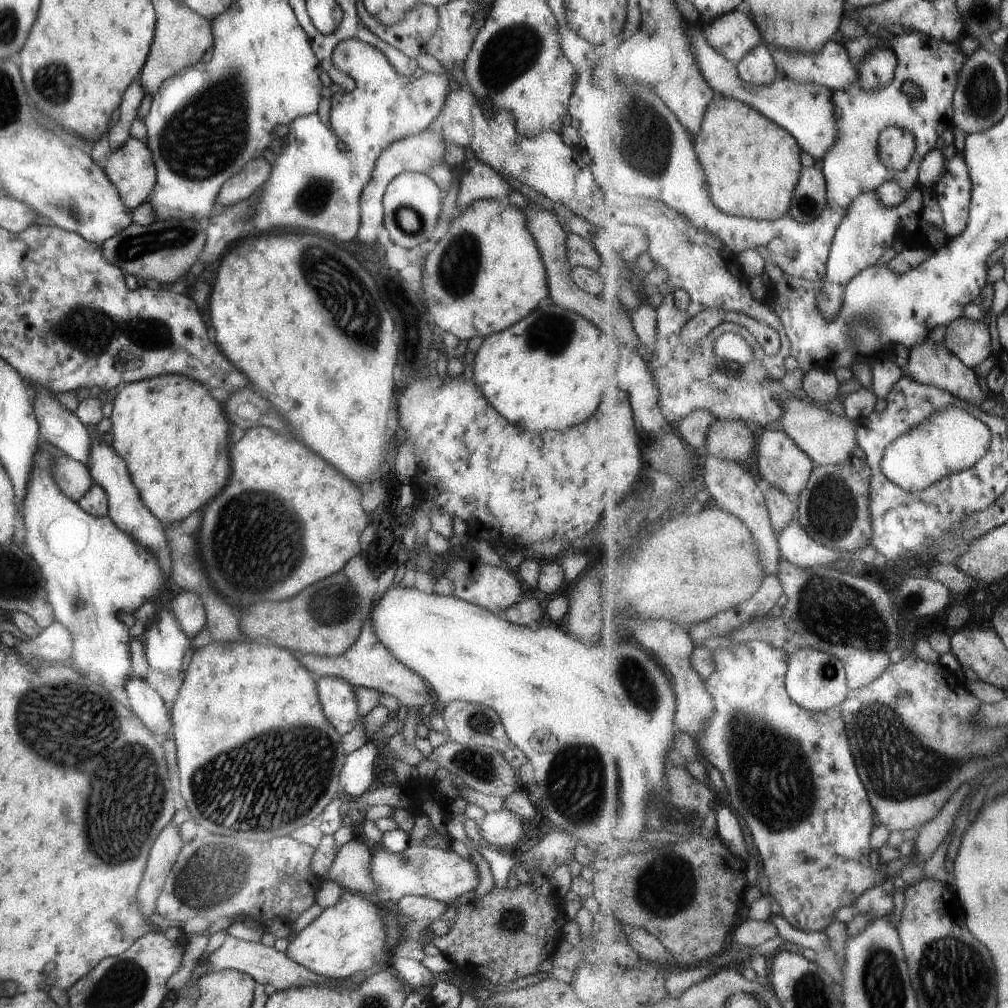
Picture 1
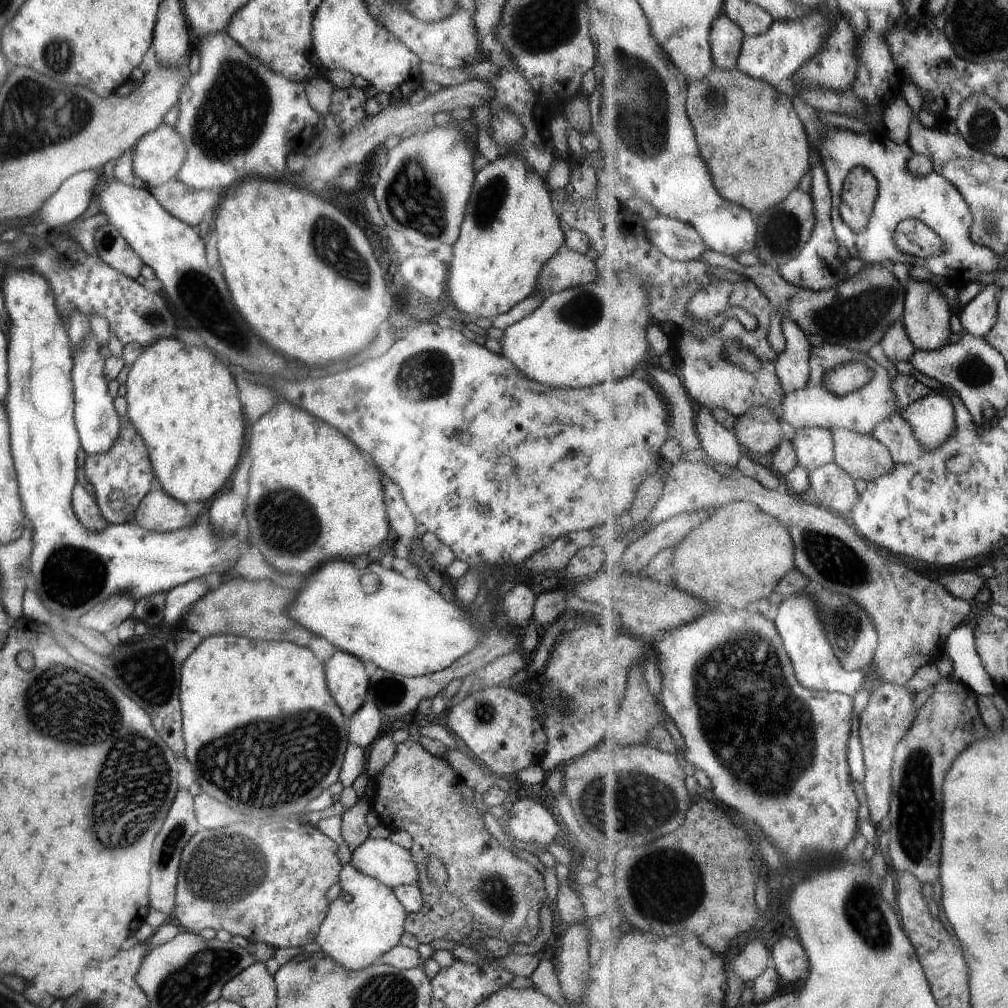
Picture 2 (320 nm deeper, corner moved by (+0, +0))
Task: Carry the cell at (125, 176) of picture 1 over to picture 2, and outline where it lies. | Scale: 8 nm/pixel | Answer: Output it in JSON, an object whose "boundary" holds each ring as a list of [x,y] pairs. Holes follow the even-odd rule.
{"boundary":[[[161,123],[146,132],[132,148],[132,173],[146,190],[176,176],[186,148],[175,127]]]}

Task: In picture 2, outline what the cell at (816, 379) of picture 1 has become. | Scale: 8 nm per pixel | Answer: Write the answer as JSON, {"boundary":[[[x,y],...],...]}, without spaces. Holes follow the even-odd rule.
{"boundary":[[[790,317],[782,318],[780,325],[785,340],[785,348],[783,352],[778,354],[776,373],[785,392],[790,393],[805,388],[806,384],[809,382],[810,353],[807,349],[811,348],[811,344],[809,344],[809,340],[807,340],[806,332],[803,332],[800,326],[797,326],[797,323],[791,320]]]}

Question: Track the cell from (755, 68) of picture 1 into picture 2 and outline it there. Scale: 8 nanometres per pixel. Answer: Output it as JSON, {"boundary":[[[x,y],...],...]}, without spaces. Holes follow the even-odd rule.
{"boundary":[[[811,12],[811,14],[807,14],[803,19],[799,19],[798,21],[775,21],[765,34],[746,35],[742,44],[742,53],[738,58],[737,68],[760,81],[770,82],[777,90],[782,91],[783,94],[793,97],[794,74],[803,68],[807,61],[816,57],[817,53],[822,52],[822,48],[829,42],[830,34],[833,32],[834,23],[832,19],[830,17],[824,17],[820,12]]]}

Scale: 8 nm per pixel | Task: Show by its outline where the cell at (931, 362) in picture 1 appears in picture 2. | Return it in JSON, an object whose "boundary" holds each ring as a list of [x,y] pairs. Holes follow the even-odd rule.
{"boundary":[[[913,281],[907,284],[907,294],[905,297],[903,324],[907,329],[907,334],[911,337],[913,344],[922,351],[936,351],[949,345],[947,342],[951,334],[951,318],[953,310],[950,302],[941,290],[931,281]]]}

